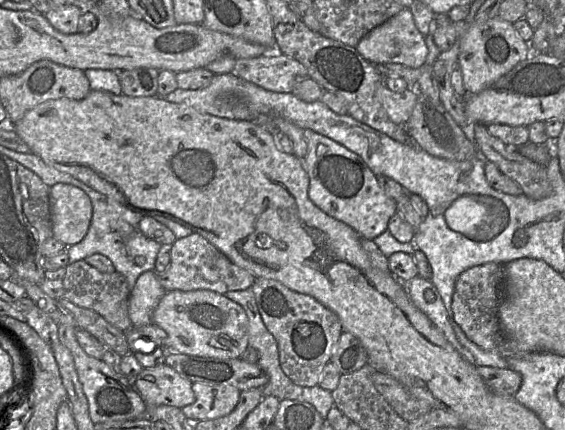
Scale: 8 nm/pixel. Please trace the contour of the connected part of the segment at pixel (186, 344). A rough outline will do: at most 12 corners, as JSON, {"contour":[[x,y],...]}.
{"contour":[[210,290],[166,291],[164,347],[241,358],[248,318]]}

